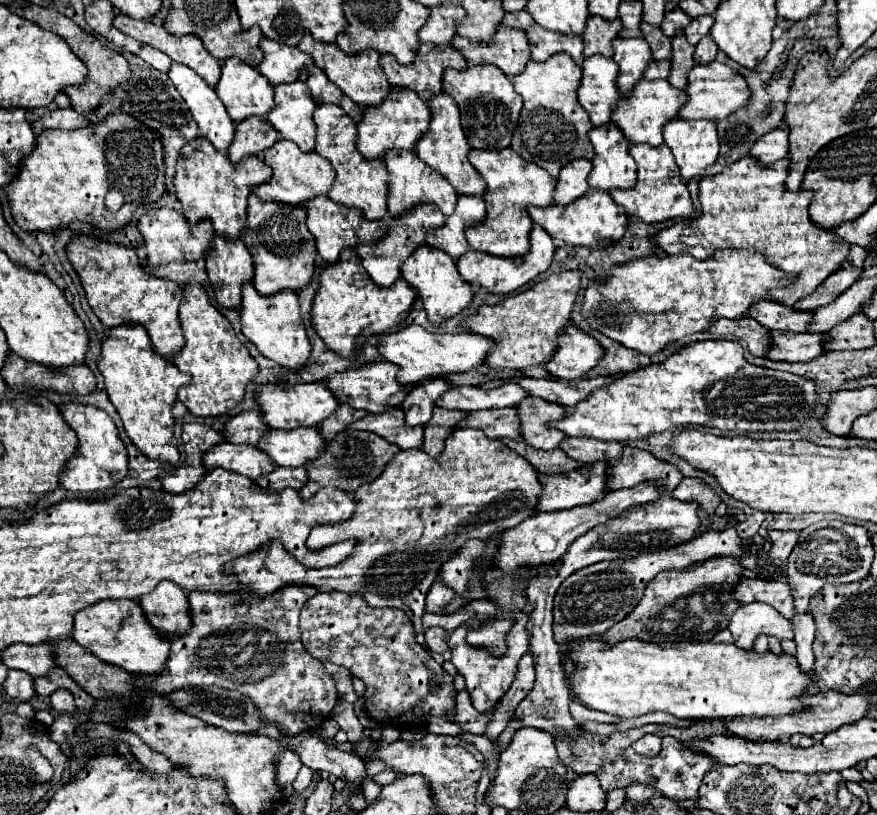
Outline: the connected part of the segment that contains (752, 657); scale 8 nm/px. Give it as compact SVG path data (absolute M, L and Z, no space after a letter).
M577 640L569 646L569 654L577 664L573 676L575 696L593 710L609 712L619 718L635 718L649 712L667 712L675 718L763 718L783 716L809 710L801 702L807 686L813 684L813 674L803 672L797 660L787 654L775 654L767 650L763 654L755 650L741 650L735 644L717 642L665 642L651 644L641 640L623 640L617 646L607 646L603 640Z

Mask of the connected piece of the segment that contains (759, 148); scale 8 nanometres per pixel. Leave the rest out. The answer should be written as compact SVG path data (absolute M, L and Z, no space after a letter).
M777 128L759 138L749 154L763 164L771 164L781 158L787 158L787 150L789 150L789 132L787 128Z

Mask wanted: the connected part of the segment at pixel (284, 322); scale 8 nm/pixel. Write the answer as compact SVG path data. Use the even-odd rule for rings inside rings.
M245 284L241 304L241 332L249 342L253 342L259 348L259 352L265 358L273 360L283 368L301 370L301 366L305 366L305 362L309 360L311 346L305 334L305 326L301 322L299 300L293 290L283 290L267 298L257 294L253 284Z

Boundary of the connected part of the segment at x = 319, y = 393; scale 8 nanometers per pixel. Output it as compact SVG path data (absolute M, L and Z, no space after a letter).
M323 382L315 384L297 384L291 388L279 388L279 386L263 386L261 390L255 392L263 418L269 428L279 428L279 430L293 430L301 426L321 426L325 418L335 414L339 408L337 398L323 386Z

